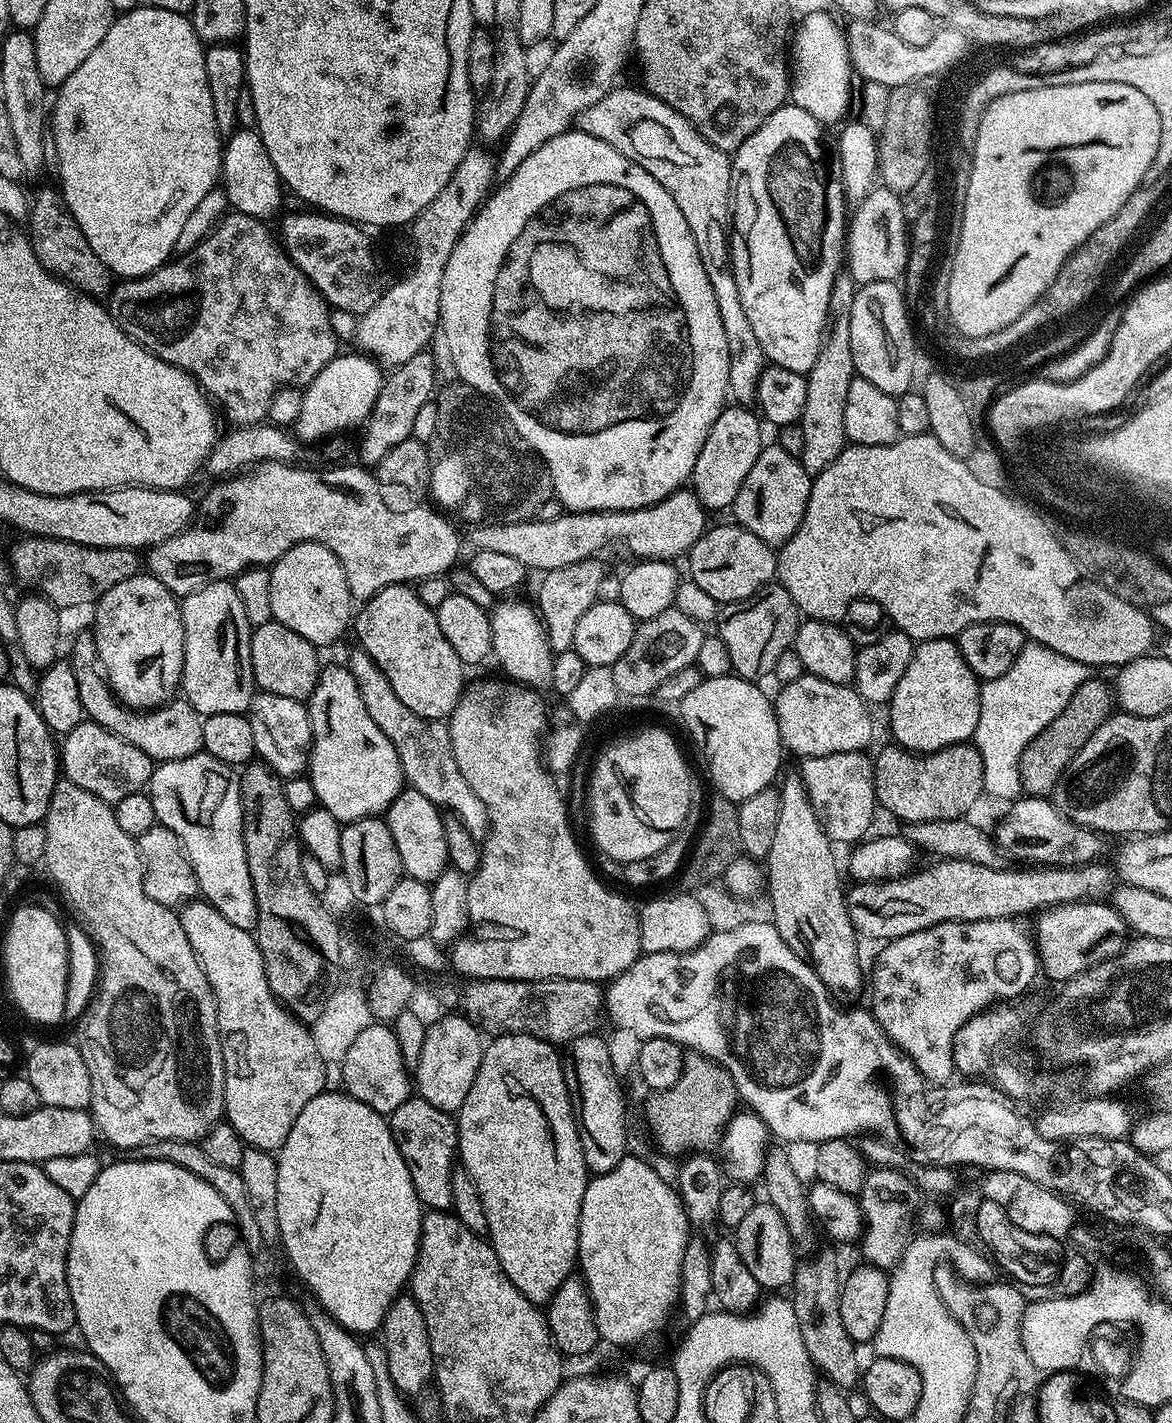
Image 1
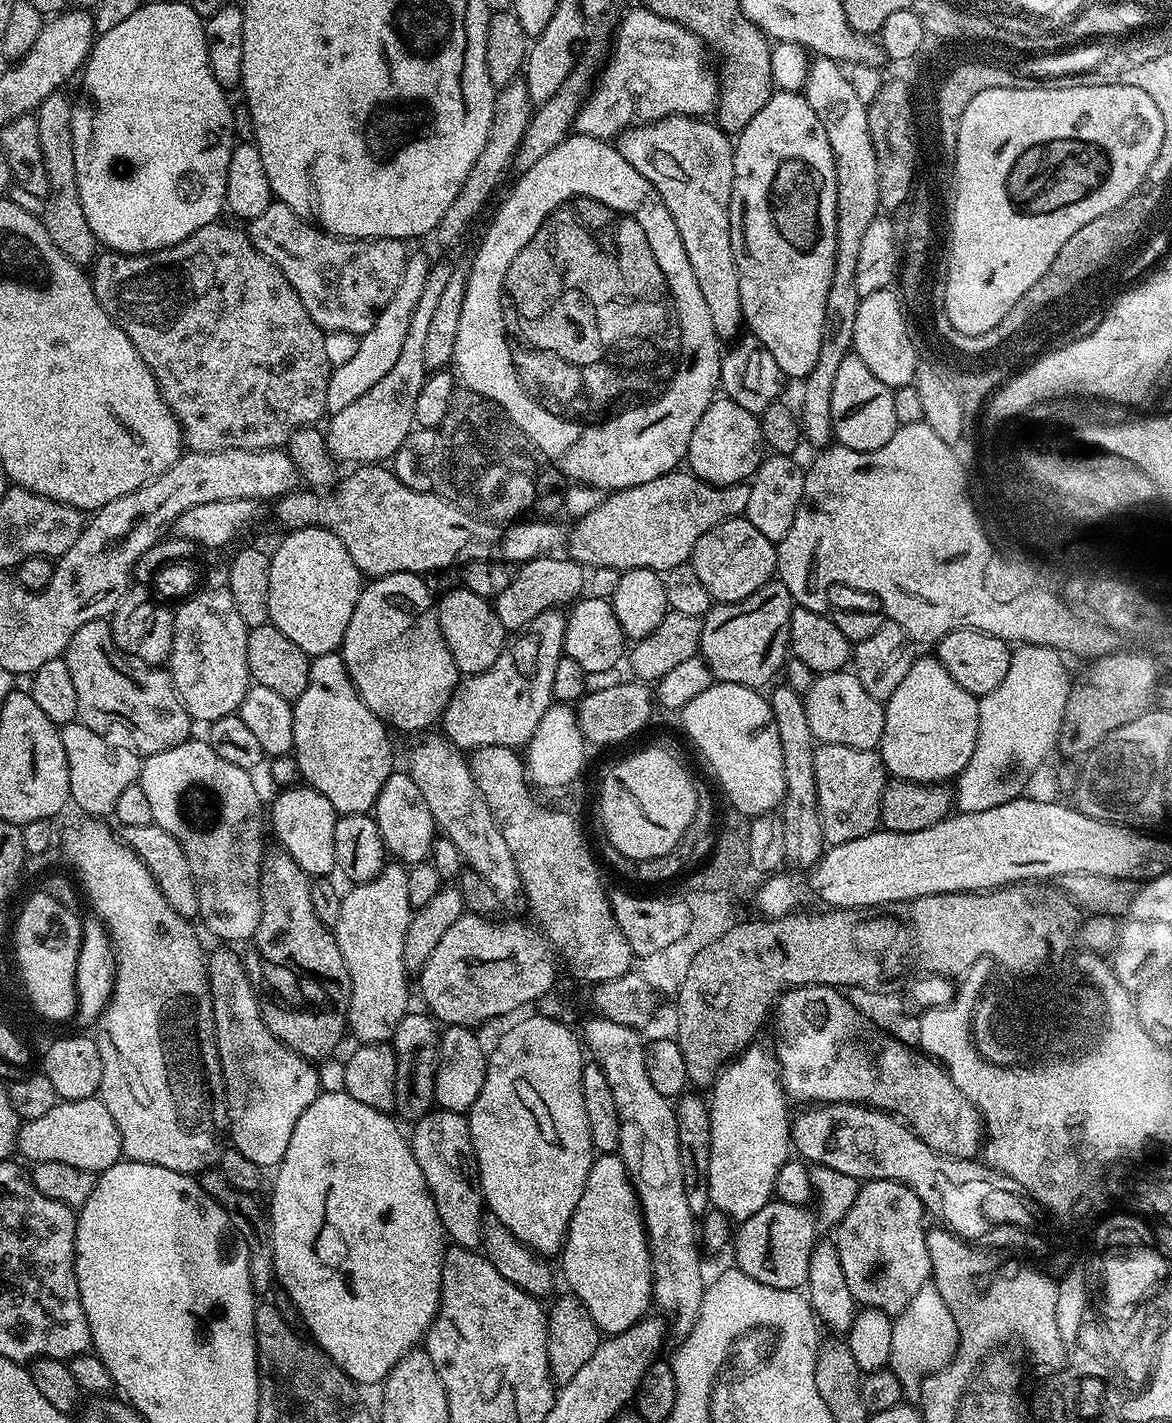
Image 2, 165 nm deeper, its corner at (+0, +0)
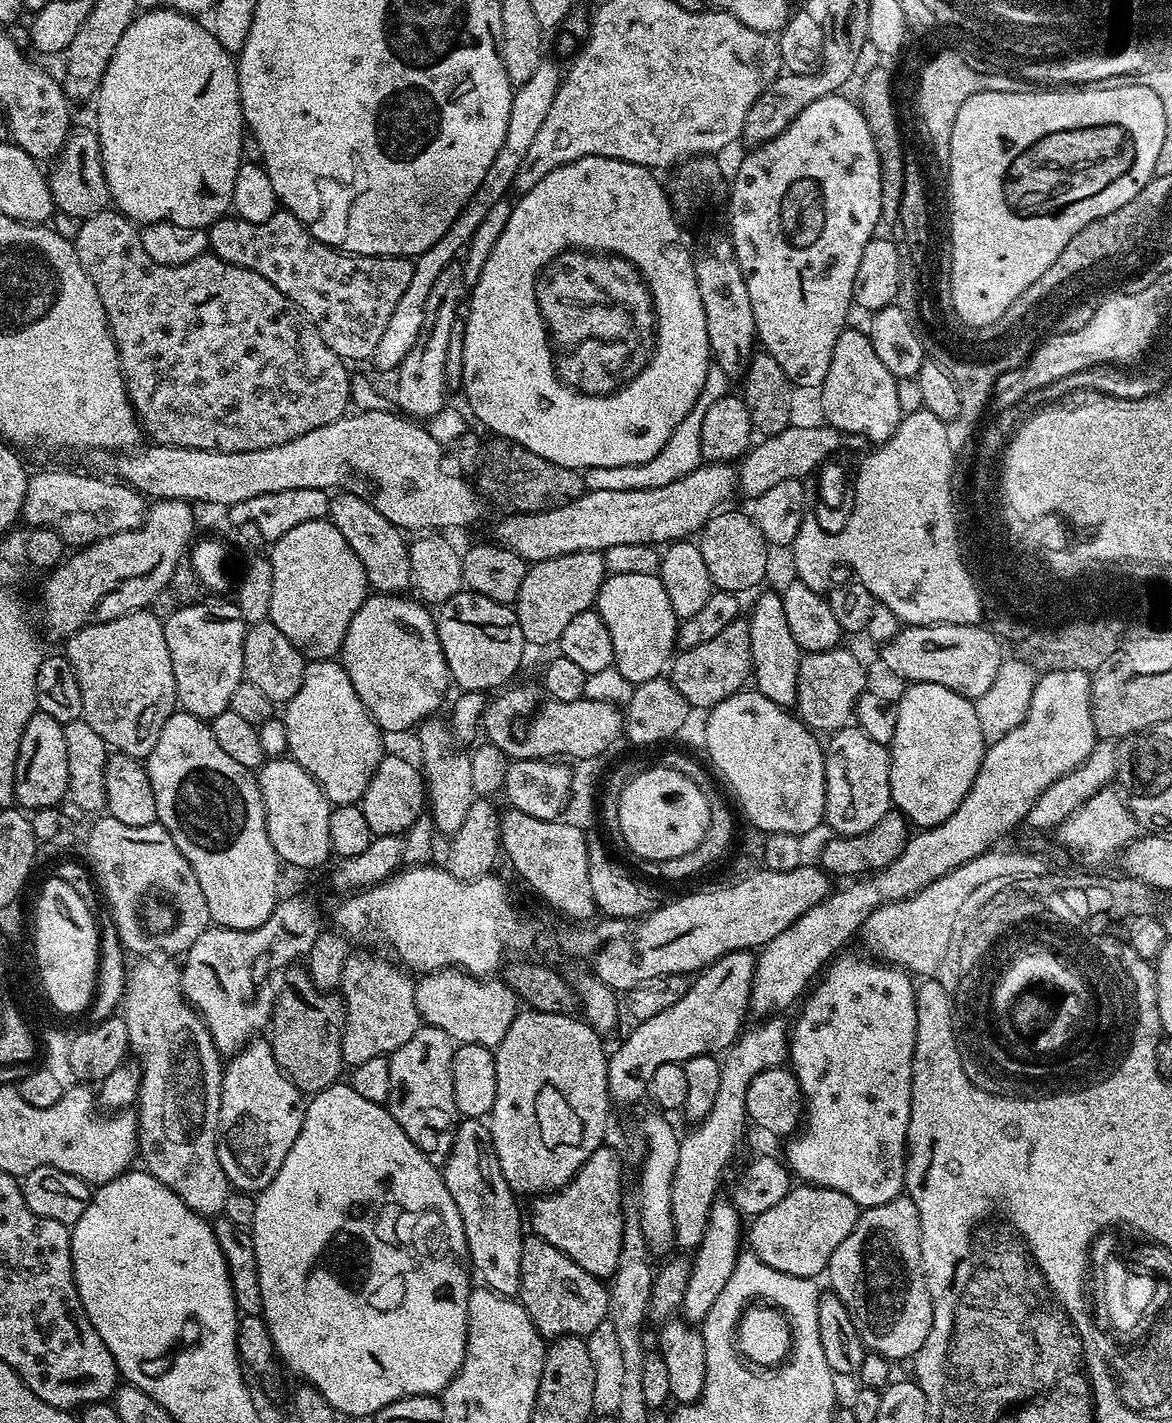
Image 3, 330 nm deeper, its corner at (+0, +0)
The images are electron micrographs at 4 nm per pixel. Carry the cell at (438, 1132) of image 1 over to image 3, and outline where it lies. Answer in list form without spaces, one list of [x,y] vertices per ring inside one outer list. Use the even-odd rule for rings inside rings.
[[[464,1118],[457,1123],[452,1149],[442,1162],[442,1175],[446,1182],[446,1190],[450,1190],[450,1198],[454,1198],[454,1206],[458,1206],[458,1214],[462,1214],[468,1259],[475,1275],[477,1272],[484,1279],[481,1280],[483,1287],[503,1296],[519,1297],[522,1246],[526,1232],[525,1229],[520,1229],[520,1208],[516,1205],[517,1193],[513,1192],[506,1182],[502,1174],[502,1166],[498,1166],[498,1158],[492,1145],[492,1135],[483,1119]]]

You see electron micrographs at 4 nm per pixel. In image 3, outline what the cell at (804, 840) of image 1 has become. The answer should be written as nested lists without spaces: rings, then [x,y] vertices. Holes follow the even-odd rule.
[[[761,591],[752,604],[752,616],[747,617],[750,626],[750,654],[755,691],[761,692],[779,708],[791,709],[798,698],[798,666],[802,655],[790,626],[786,623],[786,610],[782,610],[782,595],[779,591]]]

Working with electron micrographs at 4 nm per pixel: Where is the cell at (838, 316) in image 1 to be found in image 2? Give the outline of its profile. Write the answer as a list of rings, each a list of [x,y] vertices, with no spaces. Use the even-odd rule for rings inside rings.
[[[816,56],[809,63],[808,81],[803,86],[802,95],[810,102],[810,110],[818,114],[818,122],[822,122],[826,138],[830,138],[838,186],[836,261],[832,275],[832,293],[828,296],[828,323],[822,338],[822,350],[818,352],[818,362],[814,370],[810,370],[810,374],[803,377],[804,401],[798,407],[803,439],[807,443],[809,440],[812,444],[824,446],[833,439],[830,394],[834,394],[834,377],[838,374],[838,365],[842,358],[846,358],[853,351],[854,318],[862,299],[856,289],[858,250],[862,247],[866,226],[870,226],[870,222],[877,219],[881,211],[878,198],[878,158],[874,154],[870,138],[868,105],[862,102],[862,98],[858,98],[849,73],[837,61]]]

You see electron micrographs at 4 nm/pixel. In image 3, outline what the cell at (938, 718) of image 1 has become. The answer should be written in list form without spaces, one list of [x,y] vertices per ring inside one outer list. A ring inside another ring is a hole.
[[[934,682],[909,683],[905,688],[908,689],[901,694],[900,700],[895,701],[896,721],[890,745],[890,794],[895,811],[906,817],[909,825],[923,830],[946,822],[946,818],[958,810],[982,766],[986,741],[978,726],[976,705],[968,697]]]

